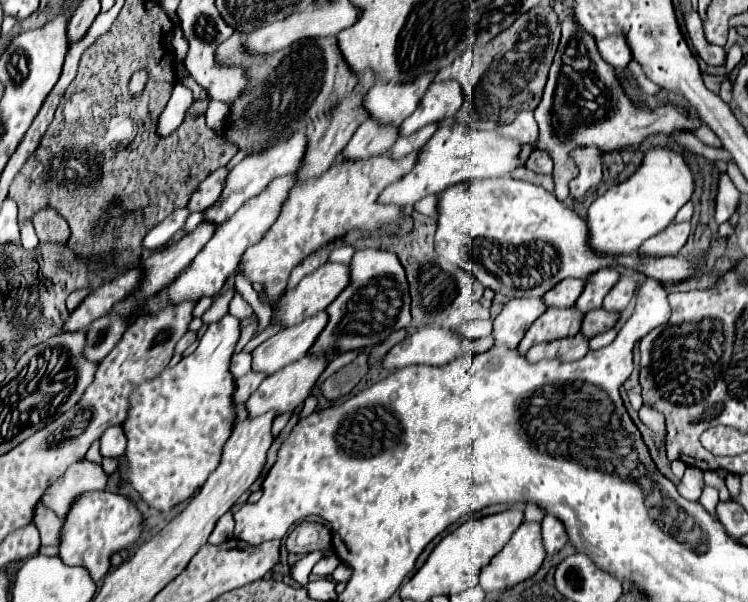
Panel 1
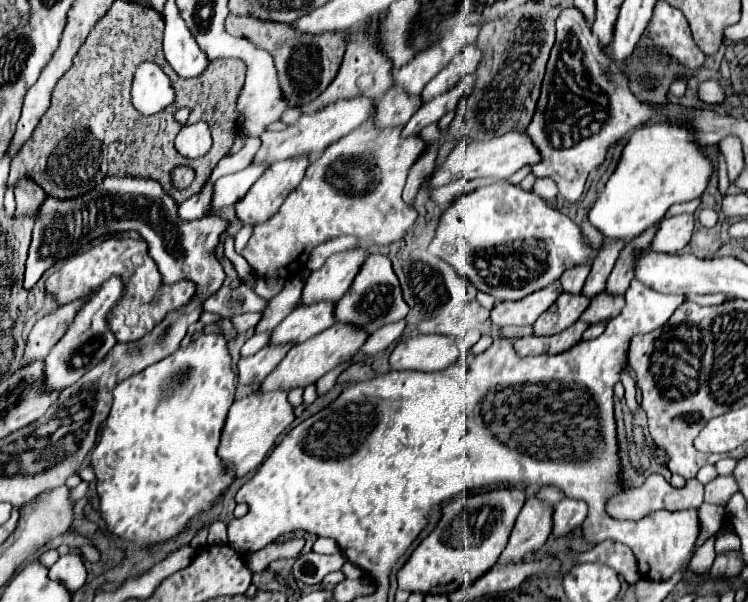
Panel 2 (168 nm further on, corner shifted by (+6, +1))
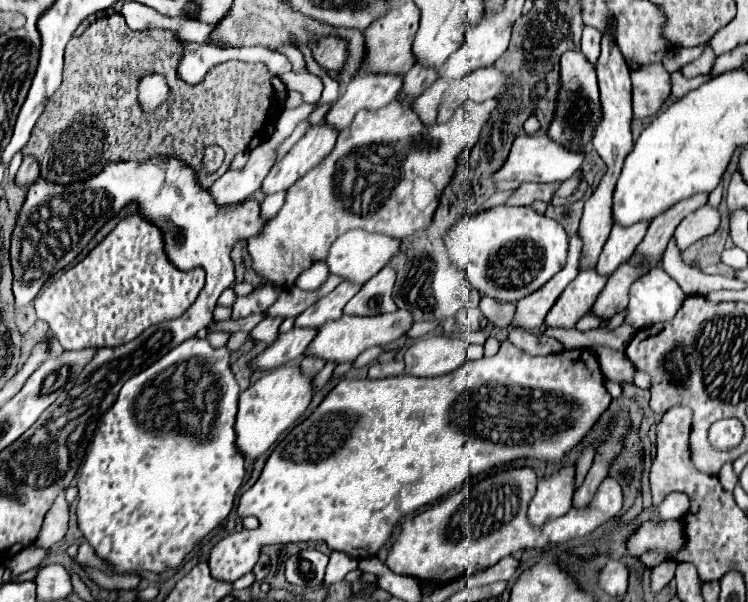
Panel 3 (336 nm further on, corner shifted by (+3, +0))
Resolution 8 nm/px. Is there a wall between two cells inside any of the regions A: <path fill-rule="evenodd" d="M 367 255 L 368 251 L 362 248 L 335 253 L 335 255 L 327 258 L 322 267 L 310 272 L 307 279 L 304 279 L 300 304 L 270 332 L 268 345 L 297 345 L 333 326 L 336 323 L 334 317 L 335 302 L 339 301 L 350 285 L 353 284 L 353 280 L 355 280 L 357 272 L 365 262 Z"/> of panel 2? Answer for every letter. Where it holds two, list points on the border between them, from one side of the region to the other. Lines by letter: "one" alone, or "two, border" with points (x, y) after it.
A: two, border (334, 303), (320, 301), (310, 305), (299, 304)

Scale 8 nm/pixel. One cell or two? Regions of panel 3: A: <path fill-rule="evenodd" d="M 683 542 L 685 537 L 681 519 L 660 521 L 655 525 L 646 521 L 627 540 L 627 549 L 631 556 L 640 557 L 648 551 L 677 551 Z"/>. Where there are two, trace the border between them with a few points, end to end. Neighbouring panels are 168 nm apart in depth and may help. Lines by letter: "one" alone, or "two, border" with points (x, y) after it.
A: one

